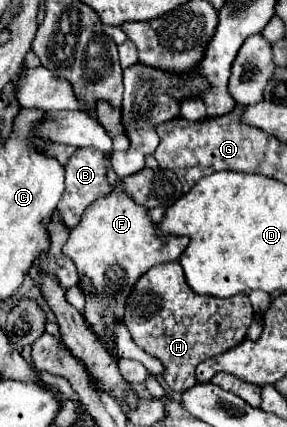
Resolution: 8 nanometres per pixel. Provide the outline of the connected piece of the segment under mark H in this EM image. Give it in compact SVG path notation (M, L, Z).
M179 262L159 264L143 274L125 306L125 324L133 342L161 360L165 366L163 380L177 392L183 392L197 382L195 368L199 362L239 346L245 340L251 322L253 308L247 294L237 294L235 298L225 300L193 294L183 278Z

